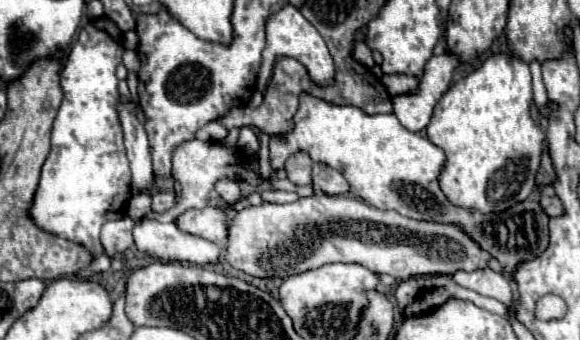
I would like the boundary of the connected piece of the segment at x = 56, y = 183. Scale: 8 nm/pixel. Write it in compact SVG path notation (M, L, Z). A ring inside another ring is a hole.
M103 16L97 20L89 20L77 36L77 42L73 44L63 70L59 72L59 84L63 90L63 102L59 106L59 114L53 124L51 132L51 152L41 168L41 178L39 186L35 190L33 204L29 208L29 218L39 226L41 230L67 238L75 244L81 244L83 248L89 250L93 258L99 258L103 254L103 246L99 240L101 226L111 220L125 216L127 204L131 200L131 172L129 172L129 162L125 156L125 146L123 146L123 128L119 122L119 92L117 92L117 76L115 68L121 64L121 56L125 52L123 46L123 32L119 26Z

